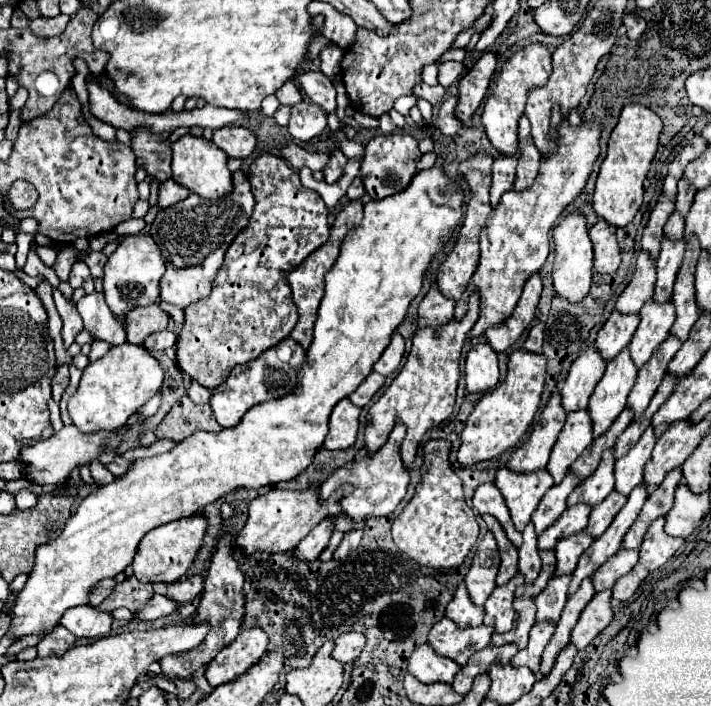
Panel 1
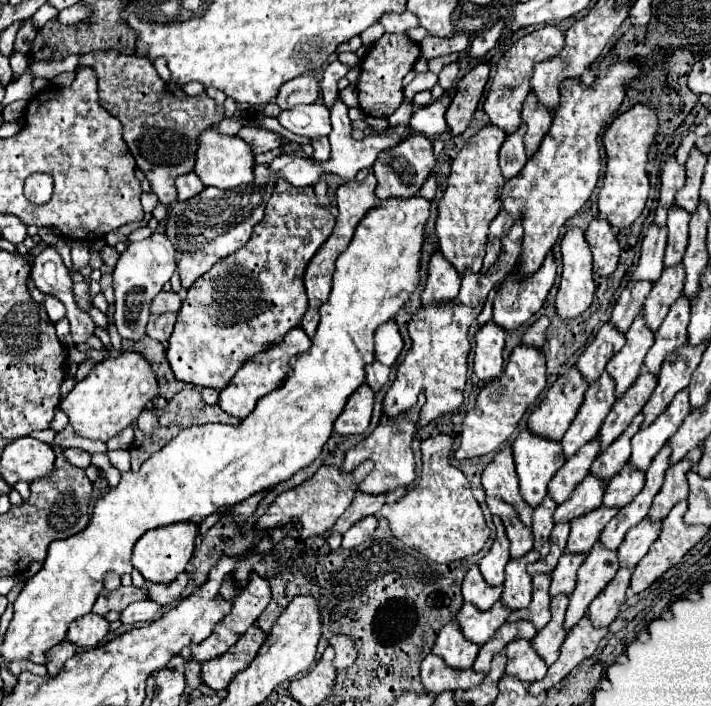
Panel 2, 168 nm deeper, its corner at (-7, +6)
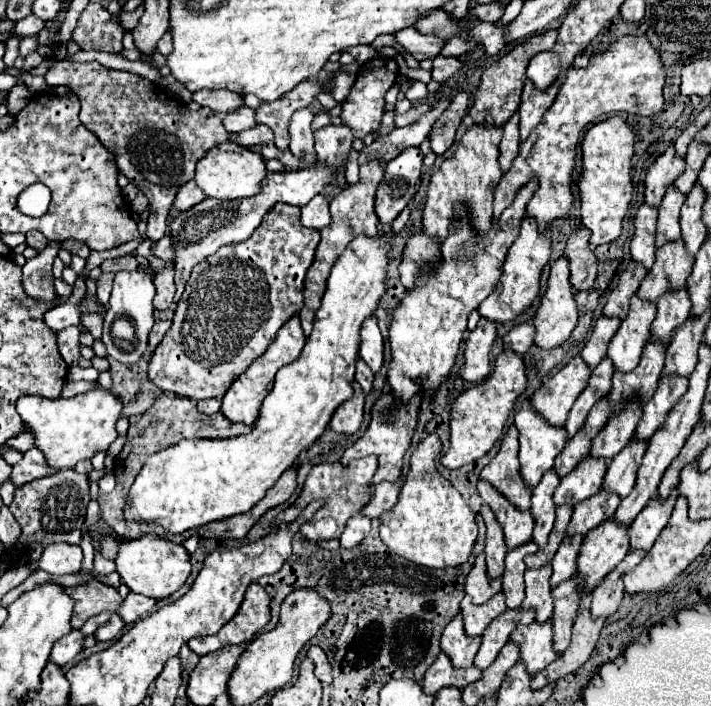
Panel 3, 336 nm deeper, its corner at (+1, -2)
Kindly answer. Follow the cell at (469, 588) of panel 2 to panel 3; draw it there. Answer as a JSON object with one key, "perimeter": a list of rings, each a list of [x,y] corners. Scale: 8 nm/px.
{"perimeter":[[[480,553],[476,557],[476,563],[474,563],[472,571],[466,577],[466,593],[472,597],[472,603],[482,605],[500,591],[502,591],[502,577],[498,577],[498,579],[488,577],[484,553]]]}

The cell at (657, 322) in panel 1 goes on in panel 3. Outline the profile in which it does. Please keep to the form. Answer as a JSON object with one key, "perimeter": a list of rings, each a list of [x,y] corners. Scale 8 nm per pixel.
{"perimeter":[[[678,239],[676,243],[666,243],[666,247],[656,251],[654,267],[640,283],[638,297],[658,301],[658,297],[666,291],[684,287],[692,263],[694,261],[690,259],[690,255],[686,255],[686,247],[682,247],[682,239]]]}

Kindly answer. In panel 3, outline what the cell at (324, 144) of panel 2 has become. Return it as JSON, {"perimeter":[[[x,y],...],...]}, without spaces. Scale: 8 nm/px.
{"perimeter":[[[298,109],[288,125],[290,133],[290,151],[302,161],[302,165],[316,163],[316,151],[314,151],[314,137],[310,123],[314,119],[314,113],[310,109]]]}

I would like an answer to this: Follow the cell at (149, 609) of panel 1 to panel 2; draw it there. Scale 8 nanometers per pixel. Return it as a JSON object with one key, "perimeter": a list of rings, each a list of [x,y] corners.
{"perimeter":[[[144,599],[138,603],[130,603],[130,607],[126,607],[120,615],[122,623],[148,623],[152,619],[156,619],[156,615],[162,611],[162,605],[154,603],[152,599]]]}

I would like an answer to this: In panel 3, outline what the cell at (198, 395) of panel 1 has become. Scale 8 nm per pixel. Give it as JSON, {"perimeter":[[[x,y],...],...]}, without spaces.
{"perimeter":[[[204,399],[204,401],[198,401],[198,411],[212,415],[212,413],[220,411],[220,405],[222,405],[220,399]]]}

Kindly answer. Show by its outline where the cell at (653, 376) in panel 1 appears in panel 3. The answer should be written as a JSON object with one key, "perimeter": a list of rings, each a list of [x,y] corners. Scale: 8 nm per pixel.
{"perimeter":[[[686,287],[670,291],[670,295],[662,295],[656,305],[658,313],[652,323],[652,337],[670,341],[674,331],[690,317],[690,297],[686,295]]]}

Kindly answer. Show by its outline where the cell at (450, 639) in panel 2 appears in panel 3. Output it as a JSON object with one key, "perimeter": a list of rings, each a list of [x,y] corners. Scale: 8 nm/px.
{"perimeter":[[[456,615],[450,625],[446,625],[442,633],[442,651],[452,659],[456,667],[470,667],[474,663],[474,657],[480,649],[482,639],[480,637],[470,637],[464,631],[462,615]]]}

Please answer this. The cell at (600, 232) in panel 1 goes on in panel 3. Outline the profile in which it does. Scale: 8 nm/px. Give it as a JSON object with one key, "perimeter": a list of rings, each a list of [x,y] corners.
{"perimeter":[[[578,229],[568,237],[566,251],[564,251],[570,261],[570,285],[576,291],[588,291],[594,287],[596,281],[598,261],[594,257],[588,239],[590,239],[590,231]]]}

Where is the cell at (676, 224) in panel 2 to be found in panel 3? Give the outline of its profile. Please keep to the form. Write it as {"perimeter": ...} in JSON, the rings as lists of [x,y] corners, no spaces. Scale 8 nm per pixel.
{"perimeter":[[[674,185],[666,189],[666,195],[658,207],[658,225],[656,225],[656,247],[662,247],[666,241],[680,239],[680,207],[684,197],[680,191],[674,191]]]}

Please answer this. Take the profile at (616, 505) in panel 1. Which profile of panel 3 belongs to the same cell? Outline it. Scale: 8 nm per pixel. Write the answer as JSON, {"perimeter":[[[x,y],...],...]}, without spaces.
{"perimeter":[[[630,439],[630,443],[610,461],[602,487],[606,491],[618,493],[620,497],[626,497],[636,483],[636,471],[646,453],[646,447],[648,443],[638,443],[638,439]]]}

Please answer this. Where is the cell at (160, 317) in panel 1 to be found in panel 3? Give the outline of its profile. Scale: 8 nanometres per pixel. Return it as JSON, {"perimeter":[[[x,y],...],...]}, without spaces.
{"perimeter":[[[168,265],[162,271],[156,273],[154,277],[154,285],[156,285],[156,297],[154,297],[154,307],[156,309],[170,309],[172,307],[172,297],[174,297],[174,267]]]}

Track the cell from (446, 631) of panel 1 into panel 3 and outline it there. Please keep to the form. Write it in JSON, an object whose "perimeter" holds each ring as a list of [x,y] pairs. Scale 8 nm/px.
{"perimeter":[[[502,593],[494,595],[484,605],[474,605],[472,597],[466,595],[462,599],[462,615],[464,615],[464,629],[468,635],[482,635],[484,629],[490,625],[492,619],[496,619],[500,613],[506,611],[506,603],[502,599]]]}

